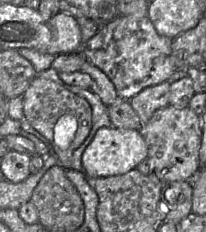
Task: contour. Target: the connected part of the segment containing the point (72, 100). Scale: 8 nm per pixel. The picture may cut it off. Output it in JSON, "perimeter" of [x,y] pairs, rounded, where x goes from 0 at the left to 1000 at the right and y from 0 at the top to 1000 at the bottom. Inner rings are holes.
{"perimeter":[[[184,319],[112,405],[112,487],[146,539],[209,582],[286,681],[291,716],[340,728],[335,690],[422,595],[447,547],[447,470],[437,448],[267,353]]]}

